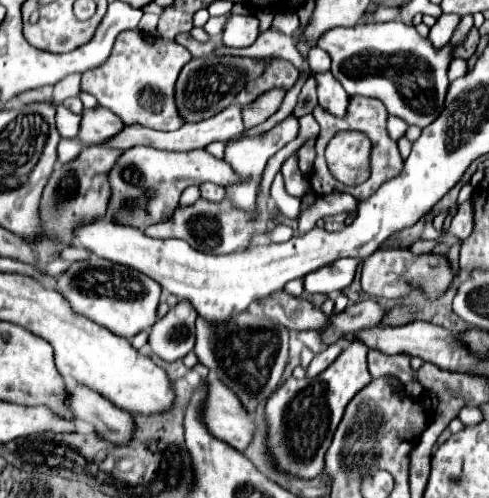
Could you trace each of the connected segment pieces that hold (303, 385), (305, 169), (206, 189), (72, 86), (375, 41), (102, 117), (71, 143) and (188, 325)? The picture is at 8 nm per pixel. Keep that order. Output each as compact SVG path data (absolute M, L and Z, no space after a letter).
M353 341L343 349L341 357L337 357L337 361L331 363L321 375L313 379L289 377L267 399L265 447L277 471L305 481L315 479L319 473L323 473L325 453L333 441L345 407L363 387L371 383L371 375L367 371L367 351L369 349L361 345L361 341Z
M309 141L309 143L305 143L305 147L301 147L299 153L297 153L297 163L299 163L299 171L301 171L301 173L309 173L311 167L313 167L313 159L315 159L313 147L315 147L315 141Z
M203 183L201 185L201 199L211 201L211 203L221 203L225 199L225 189L213 187L213 183Z
M73 73L73 75L65 77L63 81L59 81L55 85L55 91L53 91L53 103L59 105L63 99L79 95L79 81L81 81L81 75L77 73Z
M465 15L449 43L435 49L427 37L421 37L415 31L415 27L401 21L375 25L359 23L357 27L337 27L329 31L329 35L321 39L319 47L331 55L331 73L343 85L347 95L377 97L391 115L403 119L407 125L425 129L445 109L445 95L449 89L447 69L453 59L453 51L467 39L471 27L473 17Z
M95 107L95 111L89 109L83 113L83 121L81 121L81 129L77 137L83 143L83 147L101 145L107 139L115 137L123 127L125 125L121 123L121 119L117 119L117 115L101 107Z
M61 139L59 147L57 147L57 153L59 153L59 161L61 163L71 163L81 153L79 141L77 139Z
M179 301L163 319L153 325L149 335L151 351L163 361L183 359L195 343L195 319L197 311L193 305Z

